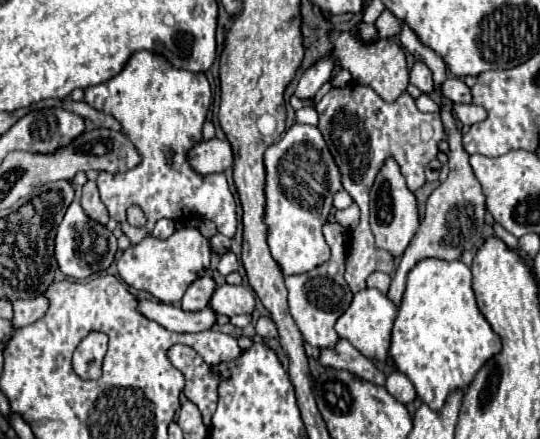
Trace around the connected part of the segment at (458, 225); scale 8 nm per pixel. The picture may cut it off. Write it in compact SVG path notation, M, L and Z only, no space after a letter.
M442 99L442 121L448 129L448 143L450 143L450 155L448 155L448 165L450 165L450 175L448 179L432 191L432 195L428 197L426 203L426 213L424 219L420 223L418 233L414 235L414 239L410 241L408 249L404 251L394 277L392 277L392 287L388 291L388 299L394 301L396 305L400 305L402 301L402 293L404 293L404 283L406 283L406 275L408 271L424 257L438 257L438 259L460 259L464 249L472 249L474 243L482 237L482 227L484 227L484 213L486 213L486 199L482 193L480 183L476 181L472 167L468 163L468 153L462 149L462 137L460 131L454 125L454 117L452 117L452 103Z

